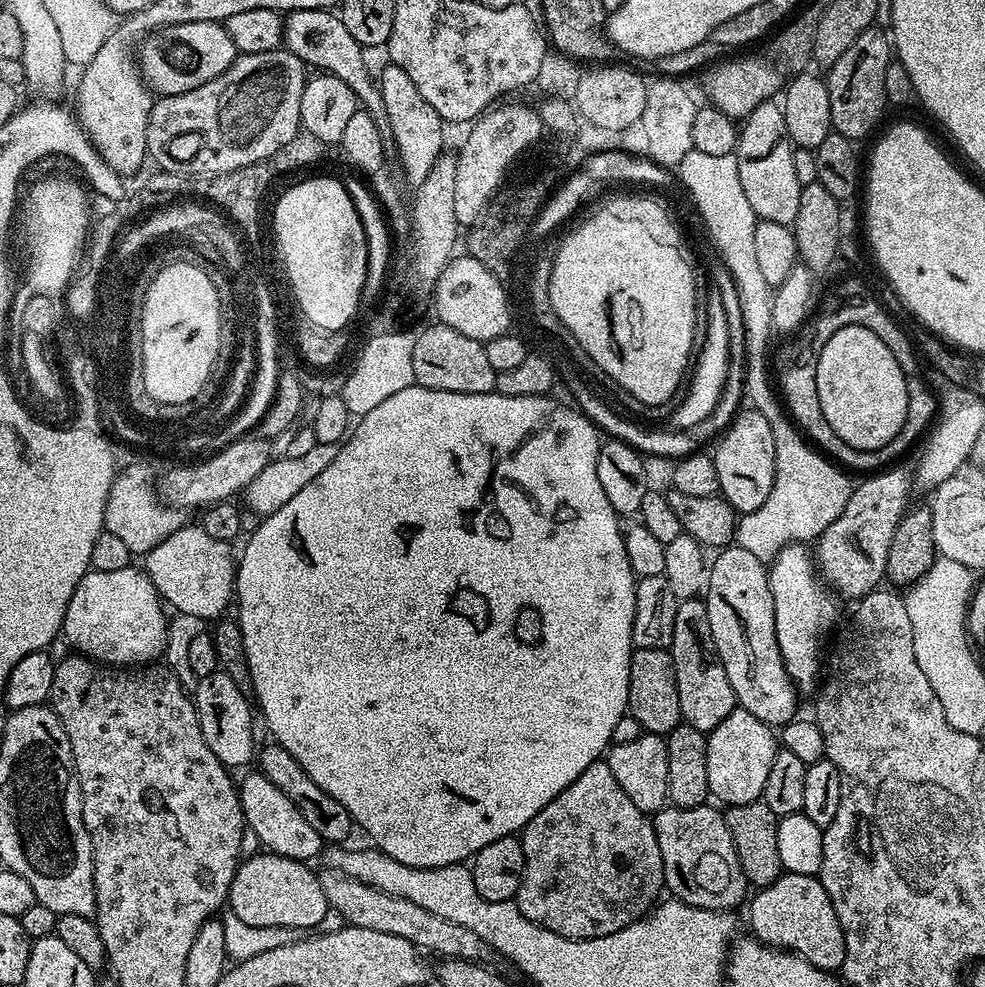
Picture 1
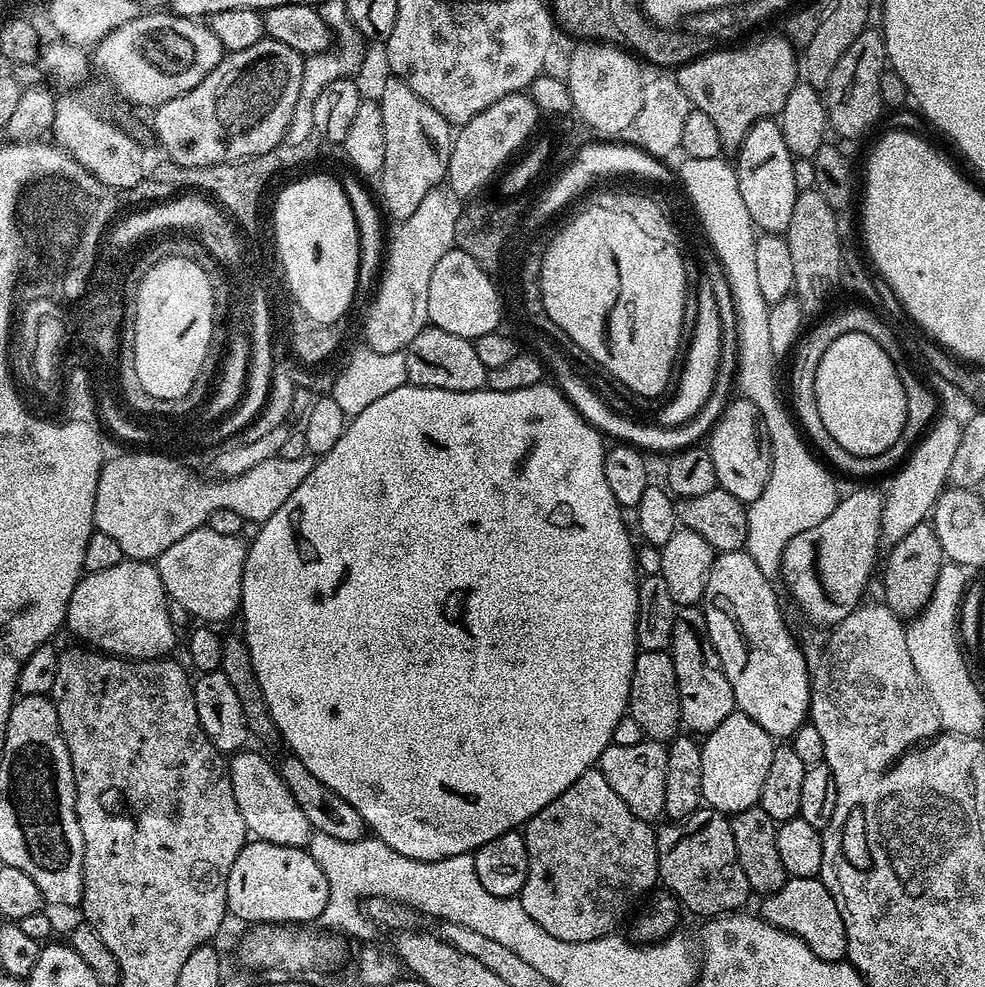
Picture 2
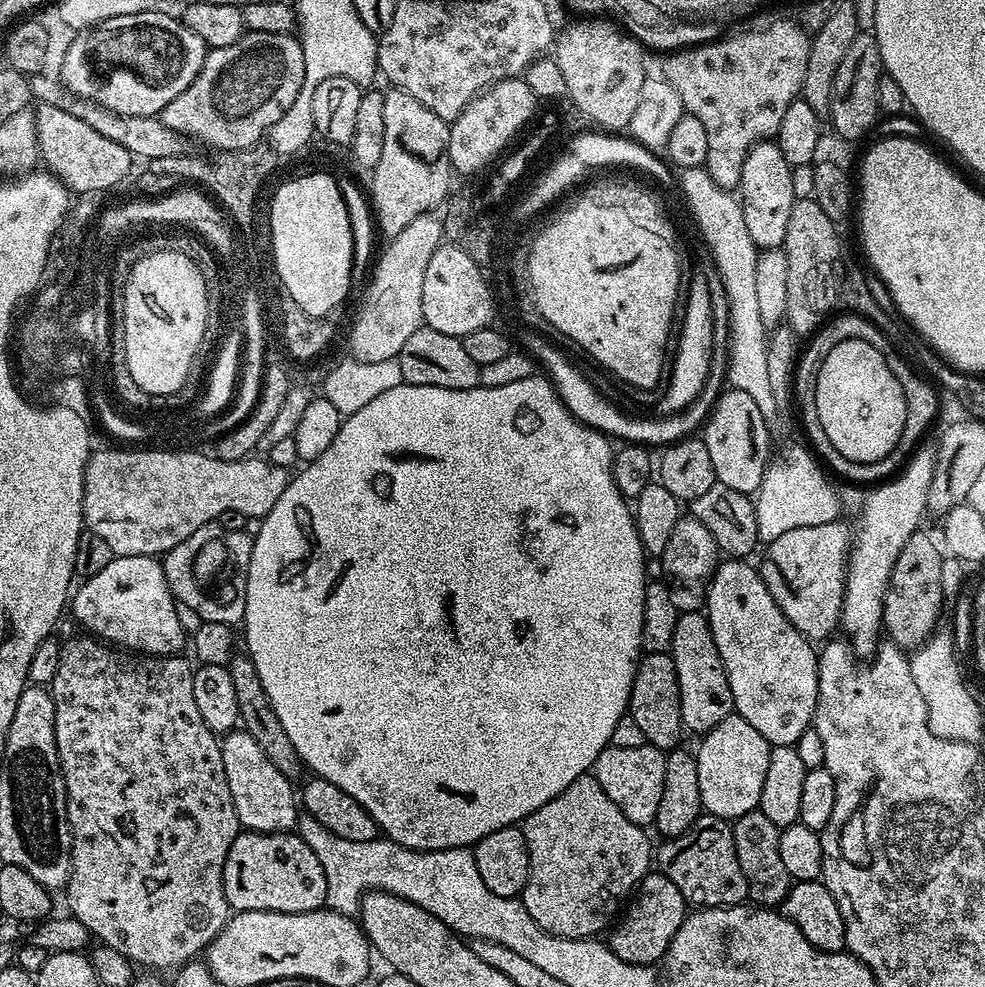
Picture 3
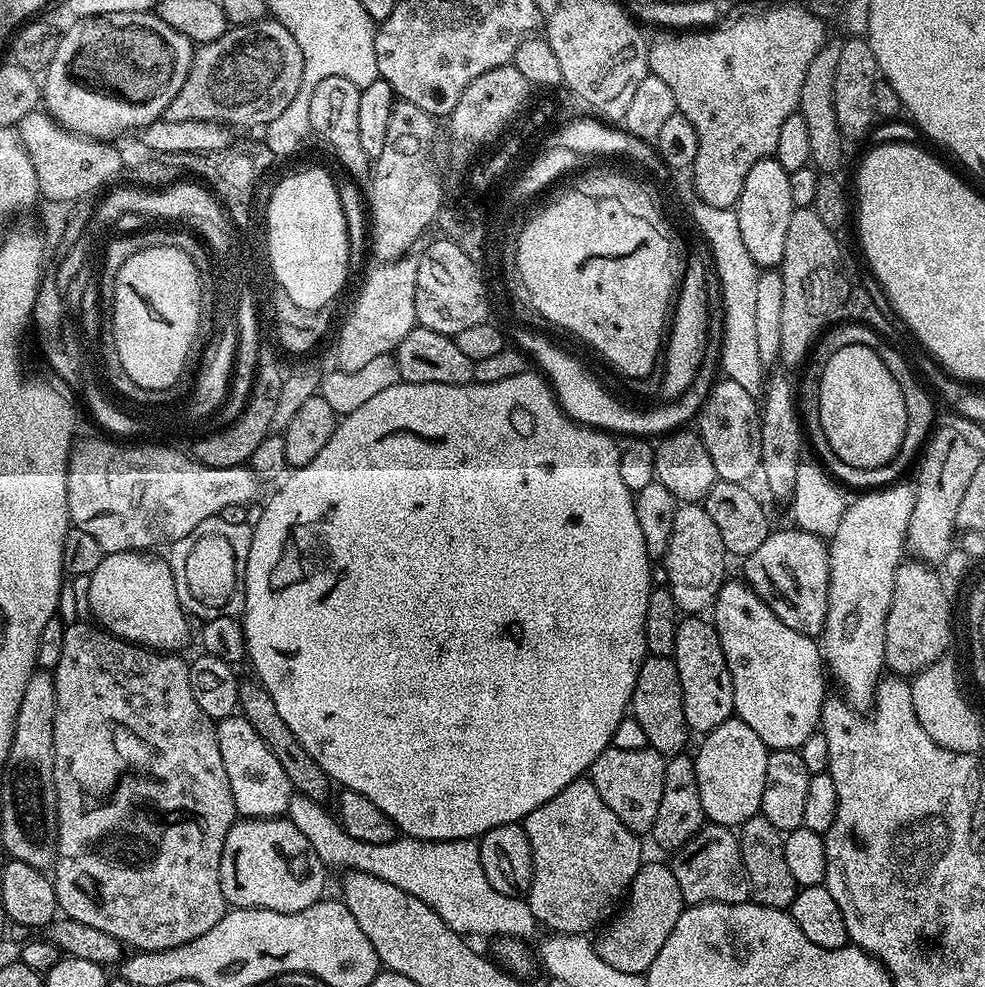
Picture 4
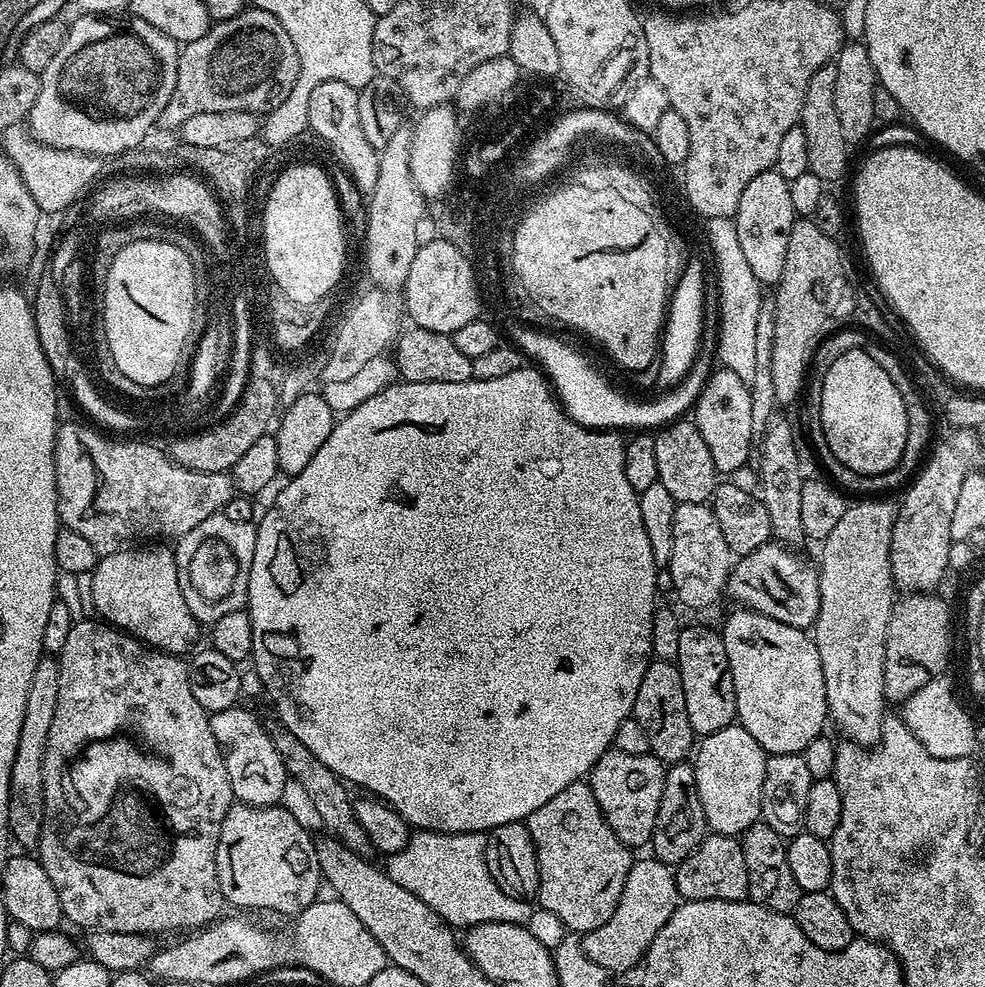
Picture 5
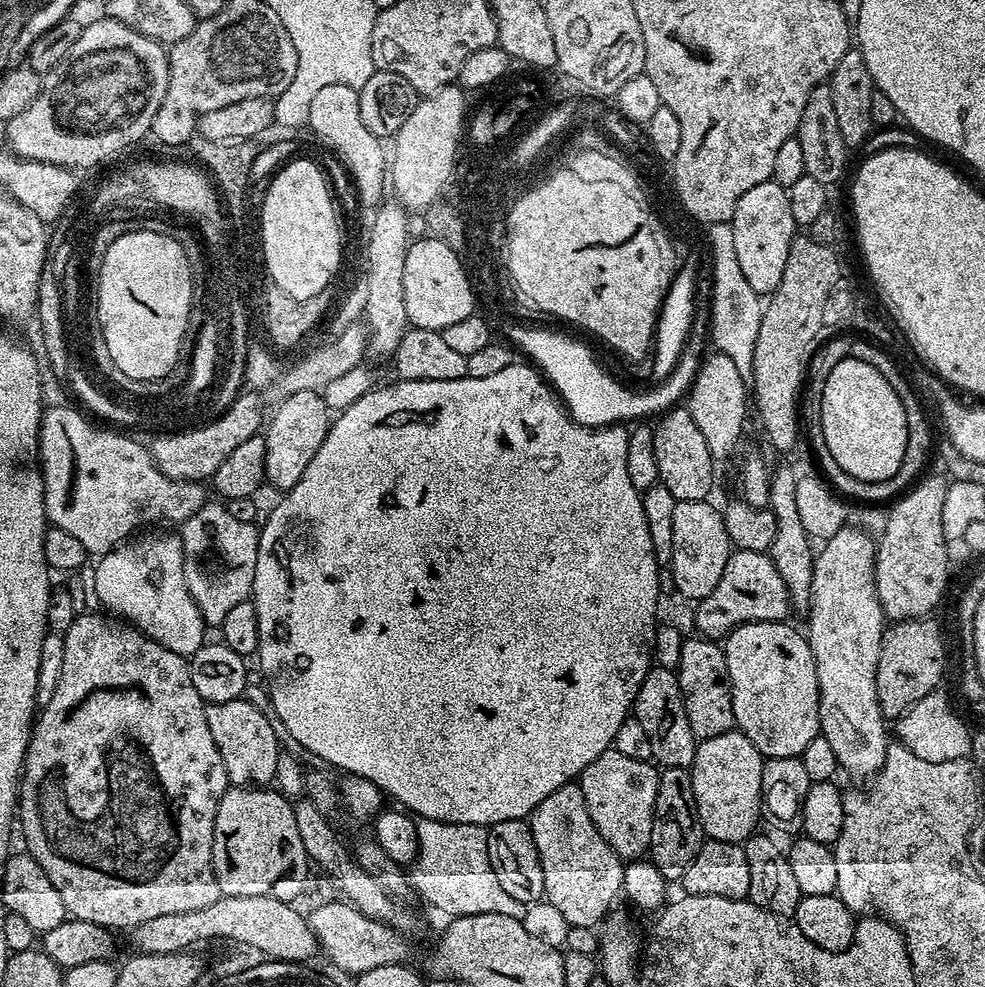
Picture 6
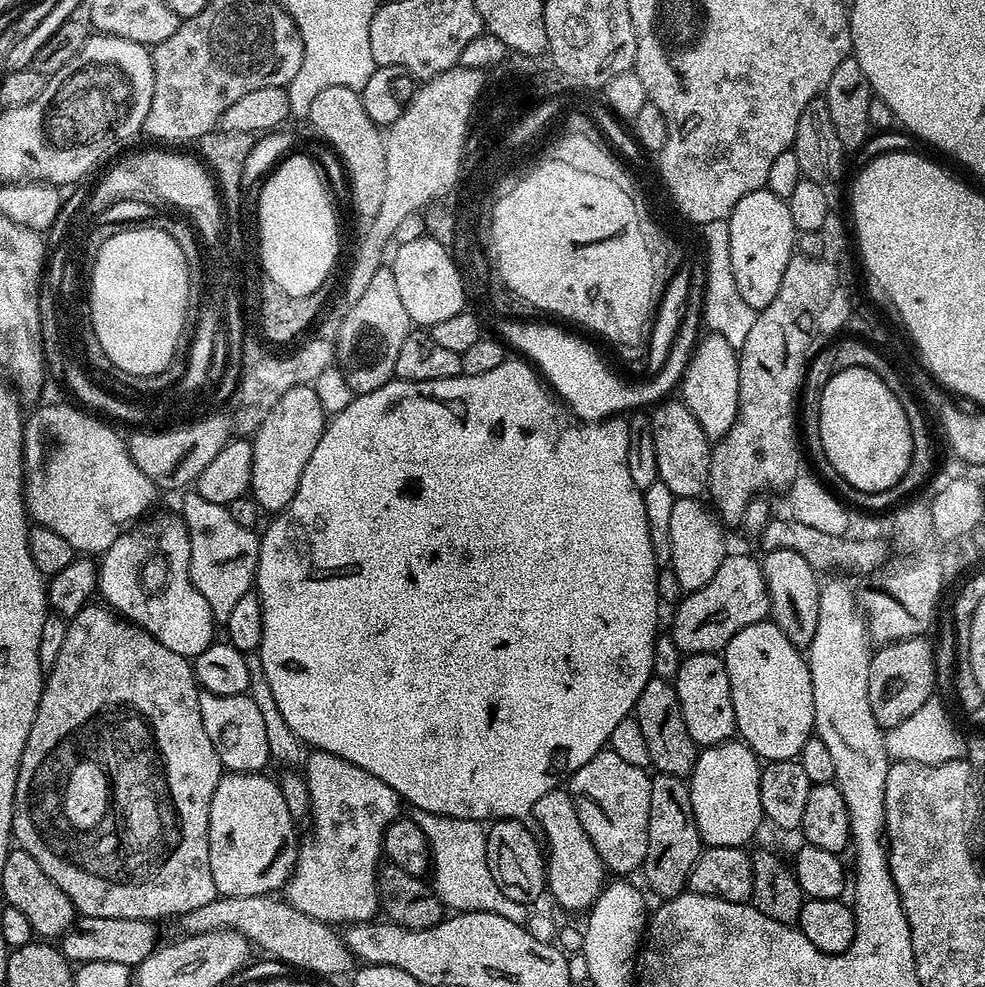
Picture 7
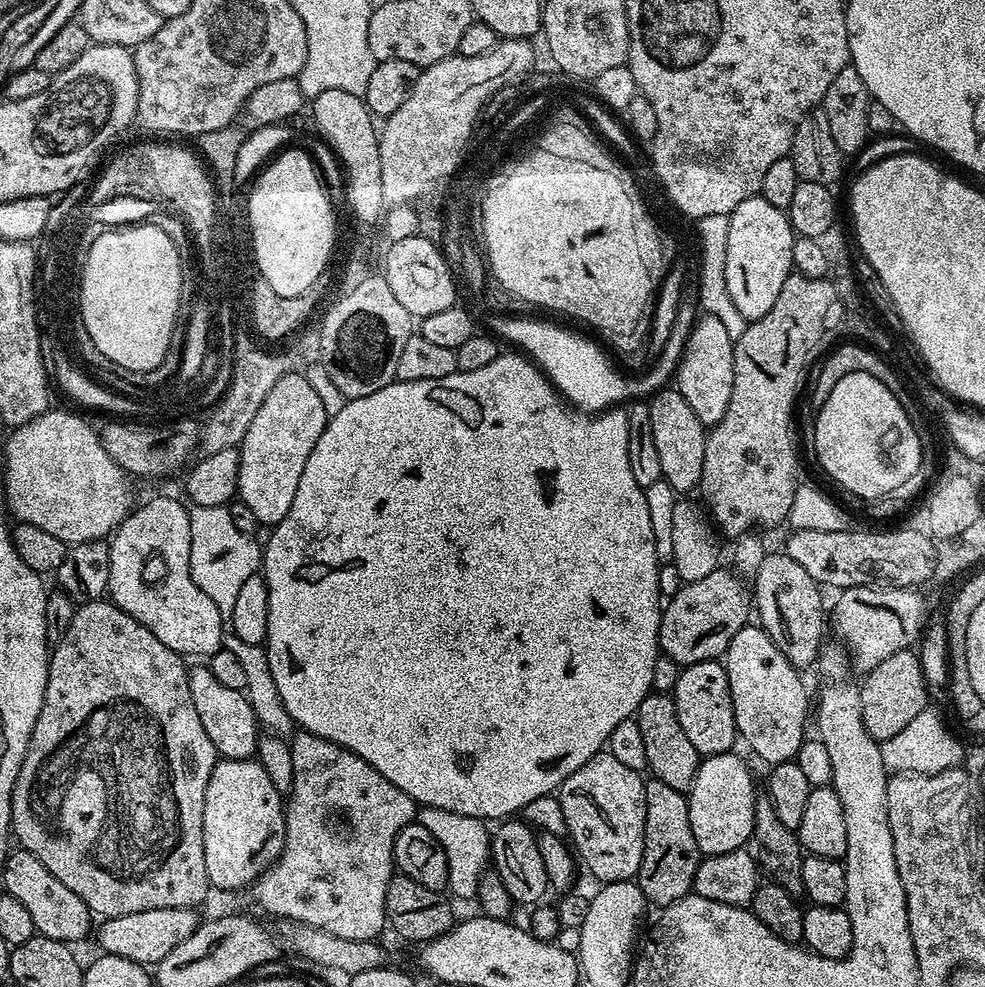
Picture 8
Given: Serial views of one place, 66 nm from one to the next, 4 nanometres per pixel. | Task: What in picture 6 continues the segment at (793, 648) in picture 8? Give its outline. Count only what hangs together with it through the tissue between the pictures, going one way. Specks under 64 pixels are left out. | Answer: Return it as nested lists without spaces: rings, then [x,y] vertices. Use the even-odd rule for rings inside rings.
[[[780,468],[771,473],[769,482],[768,508],[776,519],[776,537],[770,549],[770,555],[782,582],[786,582],[788,598],[793,609],[807,609],[812,602],[812,562],[814,559],[813,541],[802,526],[802,517],[798,515],[798,493],[801,485],[796,485],[796,472],[792,468]]]

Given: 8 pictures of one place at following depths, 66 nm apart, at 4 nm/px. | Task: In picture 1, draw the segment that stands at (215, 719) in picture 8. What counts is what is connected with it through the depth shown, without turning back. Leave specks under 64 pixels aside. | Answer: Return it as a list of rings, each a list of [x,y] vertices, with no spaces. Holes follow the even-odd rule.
[[[252,770],[244,781],[239,781],[238,791],[247,831],[251,835],[253,832],[264,843],[263,847],[267,851],[282,858],[305,862],[312,862],[315,856],[317,859],[323,853],[326,842],[320,837],[318,830],[310,827],[310,822],[302,818],[298,806],[294,806],[294,802],[290,802],[290,798],[286,798],[286,794],[282,794],[282,790],[278,790],[278,786],[270,782],[270,778],[266,778],[259,770]]]

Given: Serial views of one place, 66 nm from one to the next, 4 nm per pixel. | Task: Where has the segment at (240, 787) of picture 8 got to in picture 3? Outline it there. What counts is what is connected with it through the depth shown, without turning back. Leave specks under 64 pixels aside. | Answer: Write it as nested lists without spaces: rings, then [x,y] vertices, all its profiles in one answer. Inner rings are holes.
[[[241,831],[226,854],[224,893],[229,909],[236,912],[270,910],[298,914],[325,907],[326,874],[314,850],[299,834]]]

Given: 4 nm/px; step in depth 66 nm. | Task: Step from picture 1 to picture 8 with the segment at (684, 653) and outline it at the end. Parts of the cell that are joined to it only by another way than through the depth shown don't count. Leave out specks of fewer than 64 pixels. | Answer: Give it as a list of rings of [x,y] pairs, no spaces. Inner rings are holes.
[[[707,660],[706,662],[687,665],[681,671],[678,682],[670,695],[676,704],[678,722],[682,722],[682,731],[686,734],[686,738],[690,738],[694,750],[698,750],[701,757],[733,751],[734,745],[732,743],[737,743],[738,733],[734,718],[734,706],[730,698],[730,682],[726,678],[726,670],[720,660]]]

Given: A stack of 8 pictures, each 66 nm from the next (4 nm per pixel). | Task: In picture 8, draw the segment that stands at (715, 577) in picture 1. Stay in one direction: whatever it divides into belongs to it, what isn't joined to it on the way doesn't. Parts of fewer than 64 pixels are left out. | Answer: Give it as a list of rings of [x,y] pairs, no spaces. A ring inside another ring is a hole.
[[[745,626],[742,630],[738,630],[738,634],[734,634],[734,638],[730,642],[728,649],[724,651],[722,663],[726,670],[726,678],[730,682],[730,698],[734,706],[734,718],[736,719],[736,731],[741,741],[745,740],[748,743],[748,748],[760,760],[765,760],[765,765],[771,766],[781,764],[787,760],[796,759],[796,751],[804,744],[806,733],[804,727],[809,727],[810,724],[810,704],[808,708],[808,688],[804,685],[801,669],[796,668],[788,659],[786,654],[782,654],[782,650],[778,650],[778,646],[770,638],[770,634],[766,634],[763,628],[759,626]]]

